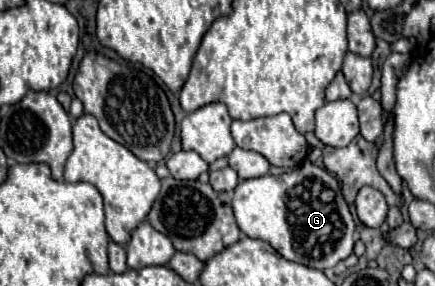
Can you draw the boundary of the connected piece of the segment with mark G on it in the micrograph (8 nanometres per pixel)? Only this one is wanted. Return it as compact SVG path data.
M305 160L305 168L297 168L297 174L267 174L251 180L241 180L233 192L233 214L237 218L237 226L249 238L269 242L283 258L291 262L299 262L309 268L325 270L345 260L353 252L353 216L349 212L347 202L341 196L339 182L325 168L315 166Z

